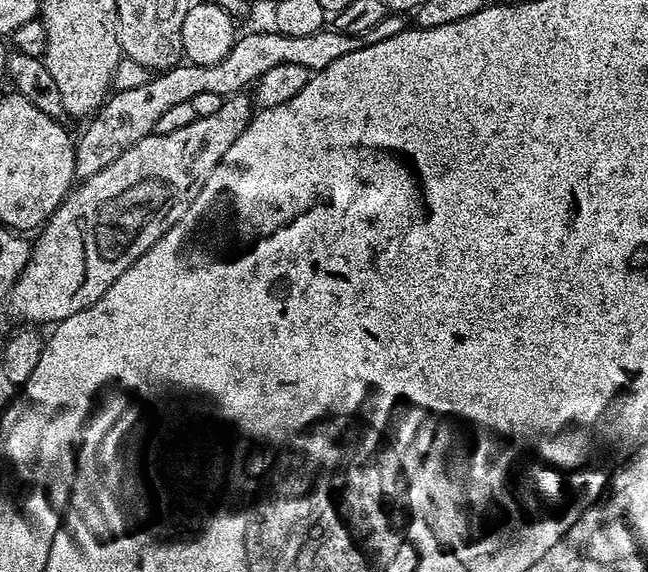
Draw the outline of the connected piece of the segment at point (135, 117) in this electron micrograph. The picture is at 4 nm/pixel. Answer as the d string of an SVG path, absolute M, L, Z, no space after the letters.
M389 14L374 26L374 30L366 30L361 36L342 34L335 30L321 30L314 34L301 34L299 38L290 38L286 34L269 30L269 32L248 32L234 42L230 54L222 58L222 62L214 66L198 66L182 62L158 75L149 77L143 86L136 89L113 91L104 105L87 121L88 124L76 145L76 180L83 182L99 171L106 171L110 162L122 154L134 142L142 142L142 138L153 135L152 127L165 110L170 110L178 102L192 101L194 96L203 92L213 92L223 98L234 96L245 91L247 86L255 85L266 70L273 66L290 62L293 66L306 66L309 73L321 72L330 62L338 62L346 54L364 47L366 44L382 42L386 38L394 38L394 34L404 31L405 17L400 14Z

